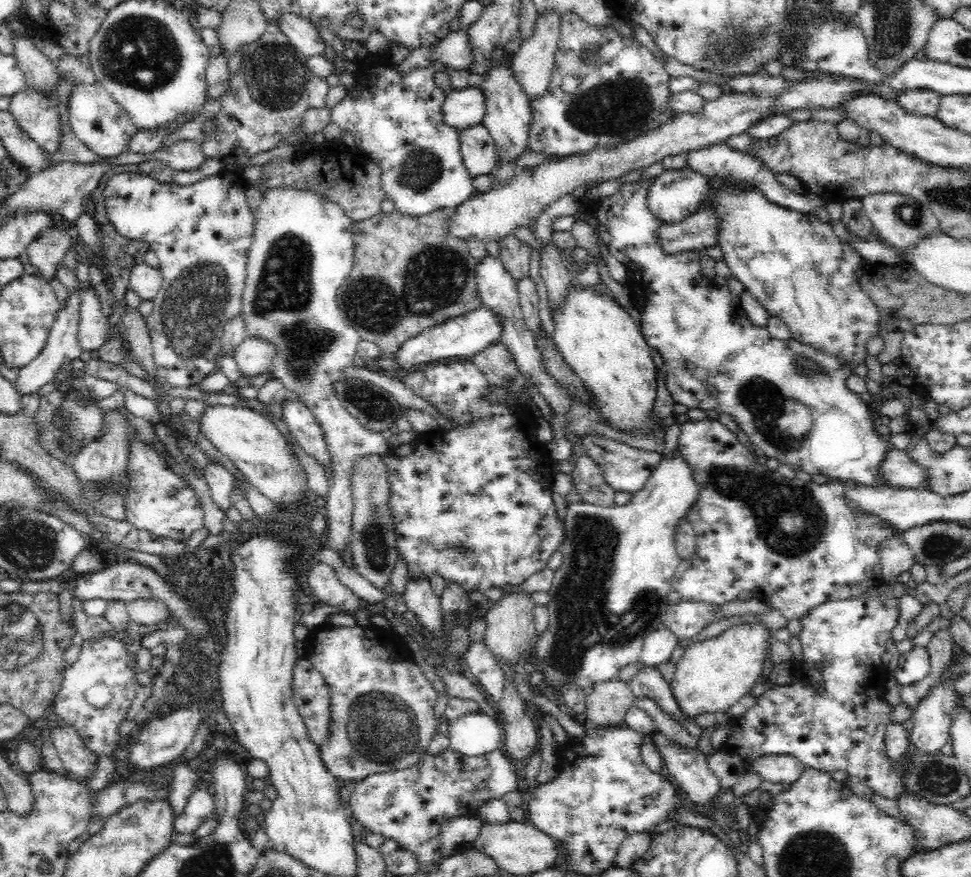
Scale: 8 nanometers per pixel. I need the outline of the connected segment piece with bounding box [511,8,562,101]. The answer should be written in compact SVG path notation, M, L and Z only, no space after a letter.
M546 8L542 14L538 14L536 20L534 20L532 35L524 40L520 48L511 55L514 77L518 79L518 83L520 83L520 87L523 88L529 101L537 100L547 92L546 88L548 88L551 80L551 69L555 62L555 53L560 41L561 16L562 14L556 12L553 8Z

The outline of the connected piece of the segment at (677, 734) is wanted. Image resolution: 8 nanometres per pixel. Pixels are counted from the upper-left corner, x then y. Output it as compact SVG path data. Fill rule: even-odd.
M637 698L635 705L644 710L652 719L655 728L659 728L661 733L672 742L687 747L697 745L698 734L690 734L682 725L683 720L673 716L673 714L664 712L651 698Z

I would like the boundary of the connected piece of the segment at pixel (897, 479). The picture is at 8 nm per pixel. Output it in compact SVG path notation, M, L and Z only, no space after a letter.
M890 446L880 462L880 479L888 487L924 488L924 469L910 461L904 450Z

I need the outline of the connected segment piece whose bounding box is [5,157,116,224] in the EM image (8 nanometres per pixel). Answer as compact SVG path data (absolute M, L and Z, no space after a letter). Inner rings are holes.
M100 157L100 160L93 163L58 162L58 166L52 170L28 176L28 181L22 189L5 199L5 212L43 210L74 224L84 213L82 206L84 196L98 187L100 180L116 166L113 162L109 162L110 159L111 157Z

